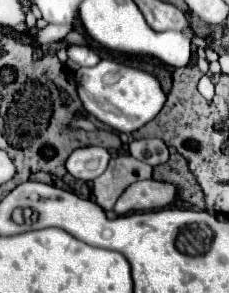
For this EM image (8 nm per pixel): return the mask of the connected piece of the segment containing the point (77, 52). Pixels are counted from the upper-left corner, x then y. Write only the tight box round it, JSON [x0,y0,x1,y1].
[66,46,100,66]

